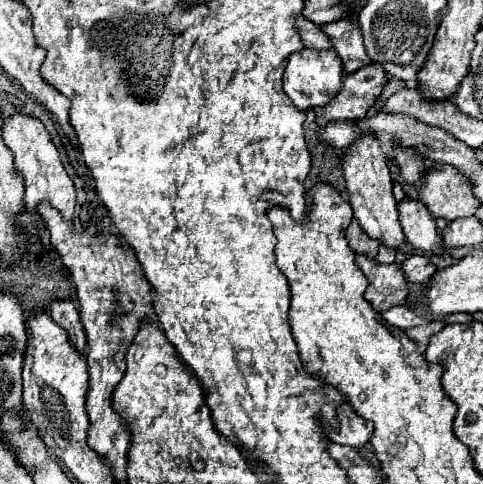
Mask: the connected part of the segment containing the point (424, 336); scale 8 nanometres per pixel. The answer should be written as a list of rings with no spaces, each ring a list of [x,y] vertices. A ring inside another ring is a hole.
[[[431,321],[427,325],[421,325],[421,327],[411,327],[407,329],[407,337],[411,337],[415,343],[421,343],[421,345],[427,345],[429,337],[437,331],[441,331],[445,327],[445,321]]]

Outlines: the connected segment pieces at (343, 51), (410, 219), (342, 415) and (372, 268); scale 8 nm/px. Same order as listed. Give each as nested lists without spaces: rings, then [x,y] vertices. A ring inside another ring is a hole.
[[[345,17],[335,23],[323,25],[325,33],[331,37],[333,47],[337,55],[343,61],[345,73],[355,73],[365,65],[371,65],[373,61],[369,59],[365,45],[363,45],[363,35],[359,29],[357,17]]]
[[[407,199],[397,205],[399,209],[399,221],[405,231],[407,241],[421,251],[443,251],[443,237],[435,225],[435,219],[429,217],[425,205],[421,205],[419,199]]]
[[[341,403],[337,407],[337,421],[339,421],[339,429],[325,429],[325,435],[329,441],[341,443],[341,445],[349,445],[349,447],[365,447],[371,433],[373,433],[373,423],[365,421],[363,417],[359,417],[351,405]]]
[[[357,255],[357,267],[369,281],[365,297],[375,311],[383,313],[405,303],[405,297],[409,295],[409,283],[397,265],[381,265],[373,259]]]

